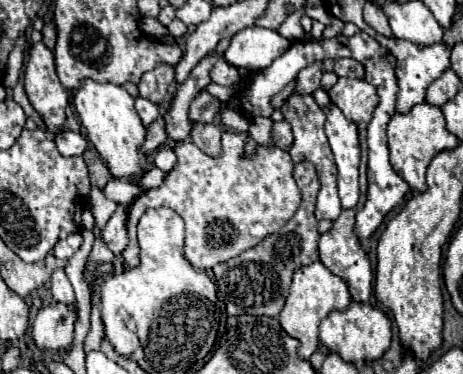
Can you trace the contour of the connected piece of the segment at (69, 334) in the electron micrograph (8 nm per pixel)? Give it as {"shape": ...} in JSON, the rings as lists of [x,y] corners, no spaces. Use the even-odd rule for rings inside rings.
{"shape":[[[64,304],[42,308],[32,326],[36,346],[54,352],[70,350],[74,338],[74,322],[76,322],[76,312],[72,312]]]}

